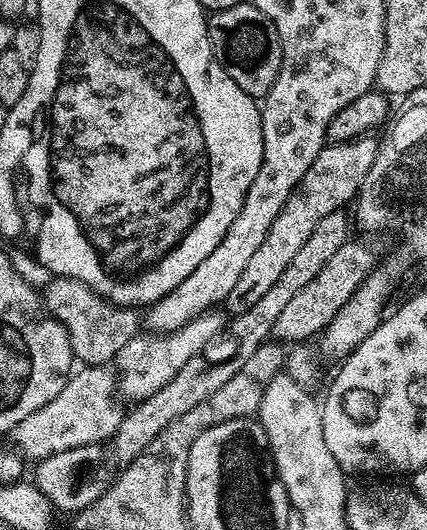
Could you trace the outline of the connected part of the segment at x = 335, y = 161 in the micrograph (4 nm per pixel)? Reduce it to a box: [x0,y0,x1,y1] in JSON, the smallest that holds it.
[225,135,379,314]

